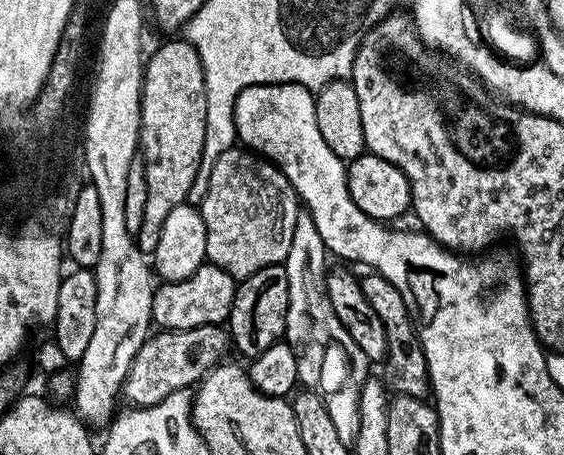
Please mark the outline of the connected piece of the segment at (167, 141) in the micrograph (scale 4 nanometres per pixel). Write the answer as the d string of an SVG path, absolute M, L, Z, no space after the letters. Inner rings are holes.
M180 40L167 42L164 46L157 47L152 54L150 51L143 75L143 97L139 100L139 144L149 188L149 196L145 196L145 220L141 220L137 235L139 251L143 254L154 255L157 240L161 236L161 224L165 224L165 219L169 217L169 212L173 212L173 208L187 202L203 155L206 111L205 72L197 48L193 48L186 40Z

